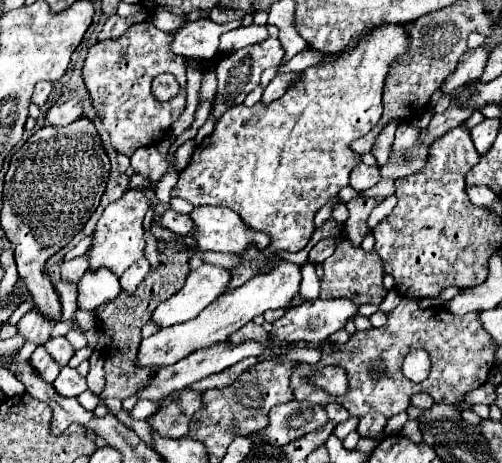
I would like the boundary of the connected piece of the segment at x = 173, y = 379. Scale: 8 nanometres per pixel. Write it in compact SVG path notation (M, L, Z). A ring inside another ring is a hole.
M220 342L220 344L214 344L210 348L202 348L202 350L196 350L192 354L188 354L186 358L182 358L180 362L172 364L172 366L164 366L158 370L158 374L150 380L148 386L144 386L140 392L138 392L138 398L150 398L150 400L162 400L166 398L170 392L174 390L180 390L192 382L198 382L214 372L222 372L226 368L230 368L232 364L248 358L248 356L260 356L264 352L265 347L260 342L242 342L242 344L232 344L232 342Z

